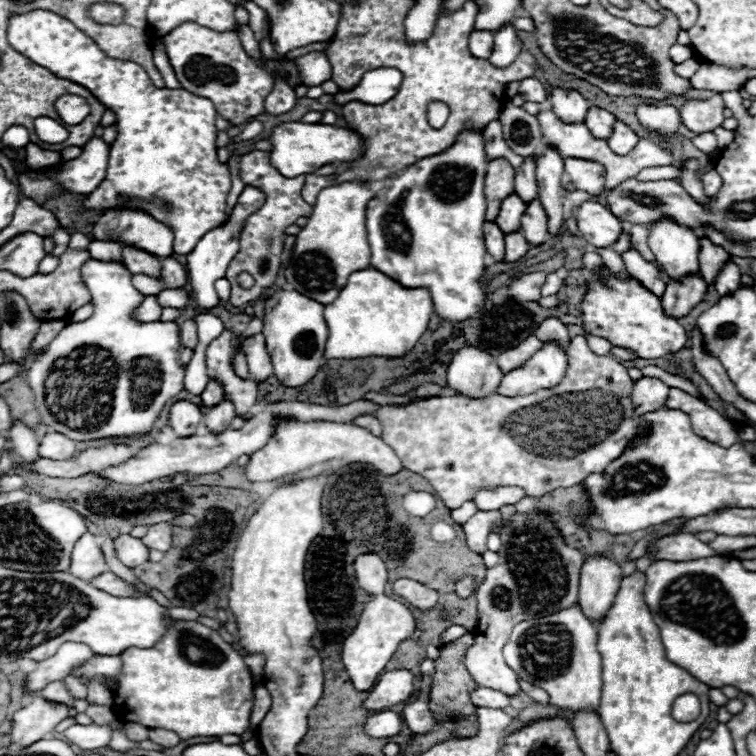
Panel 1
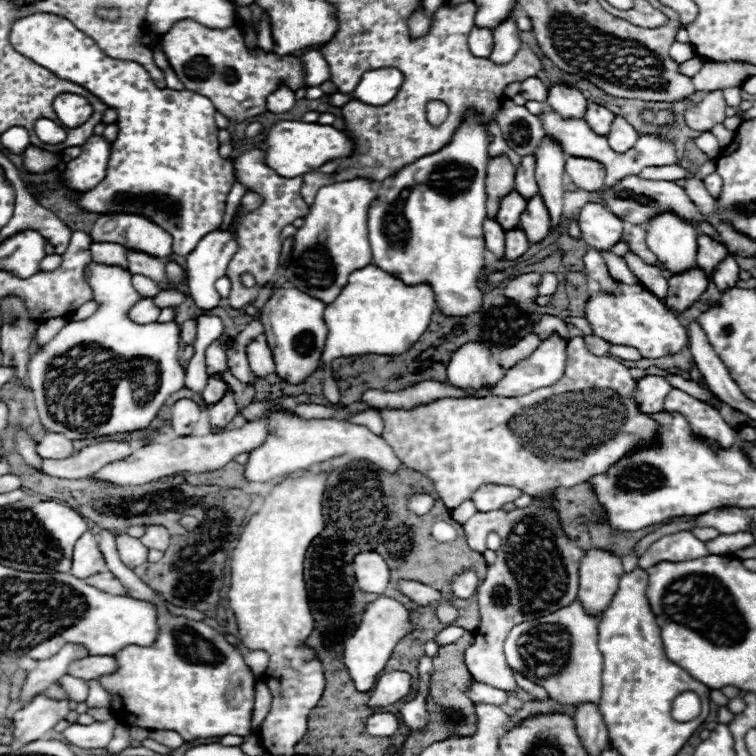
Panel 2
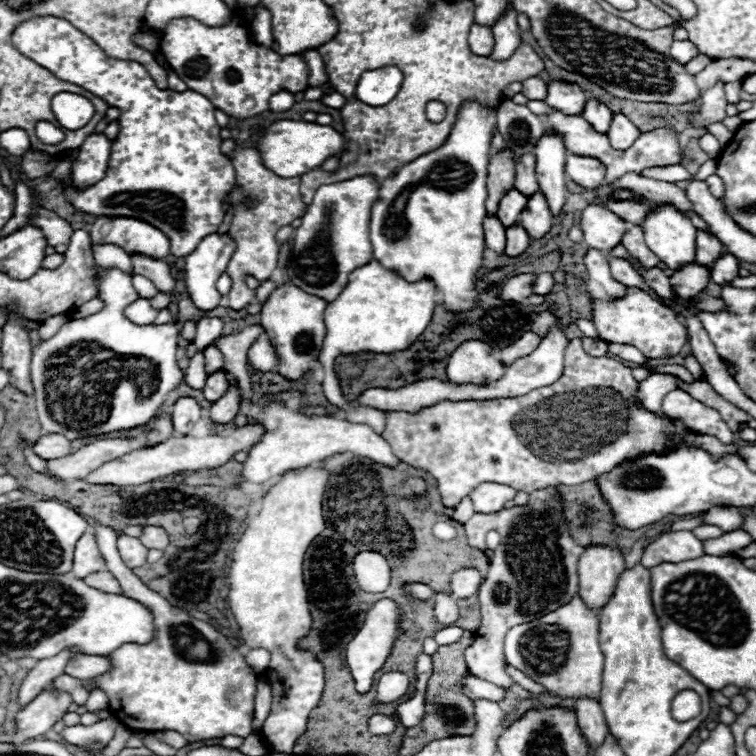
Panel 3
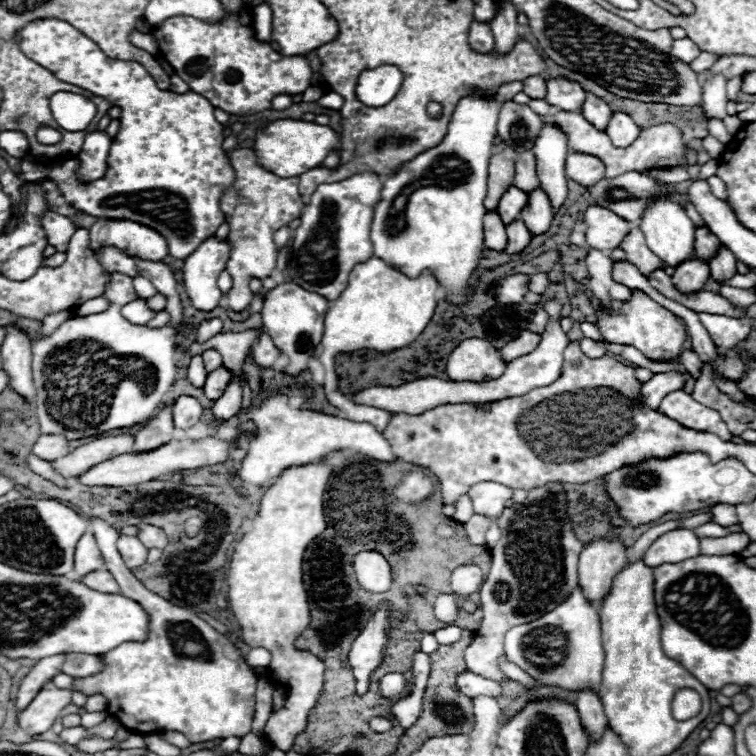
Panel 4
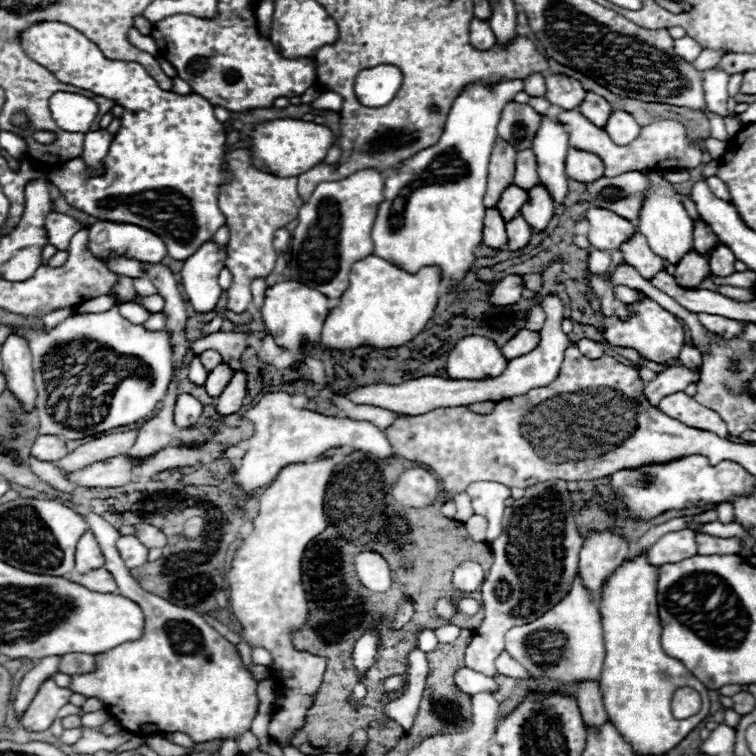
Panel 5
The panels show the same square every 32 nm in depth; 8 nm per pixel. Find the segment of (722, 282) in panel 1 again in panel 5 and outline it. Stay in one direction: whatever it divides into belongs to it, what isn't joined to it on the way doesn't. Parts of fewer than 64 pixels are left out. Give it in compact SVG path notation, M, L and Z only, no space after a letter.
M718 242L714 252L712 252L712 256L710 256L710 274L722 276L722 278L730 276L730 274L736 272L734 270L734 262L736 262L736 258L734 258L732 250Z

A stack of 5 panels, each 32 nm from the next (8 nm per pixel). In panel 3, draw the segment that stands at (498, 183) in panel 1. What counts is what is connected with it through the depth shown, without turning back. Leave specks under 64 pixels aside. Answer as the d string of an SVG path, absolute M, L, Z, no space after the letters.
M504 150L504 152L494 154L488 164L486 210L490 216L498 212L498 204L500 204L502 196L506 192L510 192L512 188L514 188L514 162L512 162L510 152Z

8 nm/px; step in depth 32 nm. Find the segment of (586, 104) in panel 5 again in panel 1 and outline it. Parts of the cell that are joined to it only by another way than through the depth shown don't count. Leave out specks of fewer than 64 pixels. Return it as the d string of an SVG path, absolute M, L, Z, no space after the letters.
M590 108L586 114L586 126L590 132L602 140L608 140L612 136L612 126L614 126L614 116L602 108Z

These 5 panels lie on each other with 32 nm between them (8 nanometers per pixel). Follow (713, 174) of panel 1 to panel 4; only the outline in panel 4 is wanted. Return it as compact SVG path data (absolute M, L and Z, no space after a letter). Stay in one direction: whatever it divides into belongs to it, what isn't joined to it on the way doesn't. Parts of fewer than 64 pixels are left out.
M710 176L710 178L706 178L706 182L708 182L710 192L714 196L718 196L720 200L726 200L726 186L724 186L724 182L718 176Z

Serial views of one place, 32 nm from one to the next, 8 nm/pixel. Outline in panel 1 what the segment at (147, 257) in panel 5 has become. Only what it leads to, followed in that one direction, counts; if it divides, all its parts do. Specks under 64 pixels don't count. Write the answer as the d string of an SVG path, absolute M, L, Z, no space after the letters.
M126 208L108 210L94 224L92 238L106 240L110 236L114 240L122 240L126 244L146 248L146 252L160 258L174 254L172 230L142 210L126 210Z

